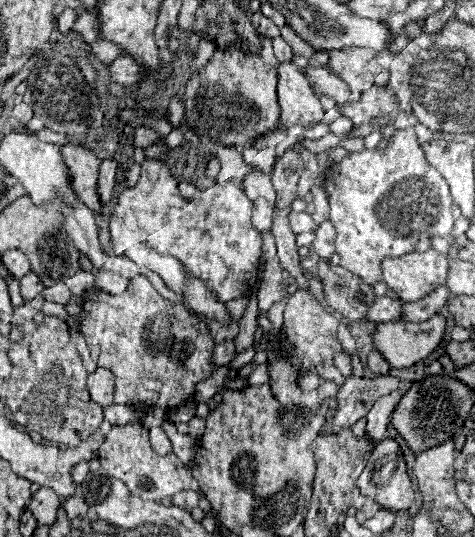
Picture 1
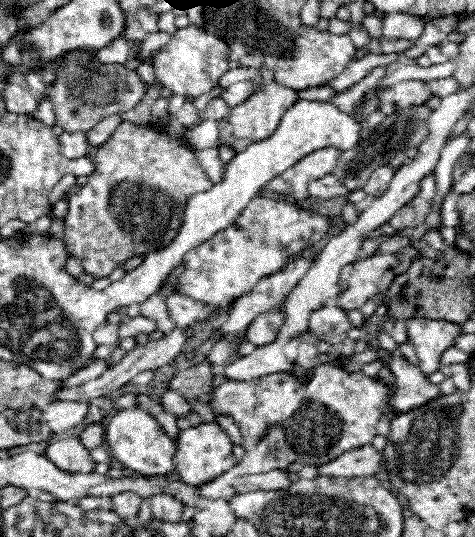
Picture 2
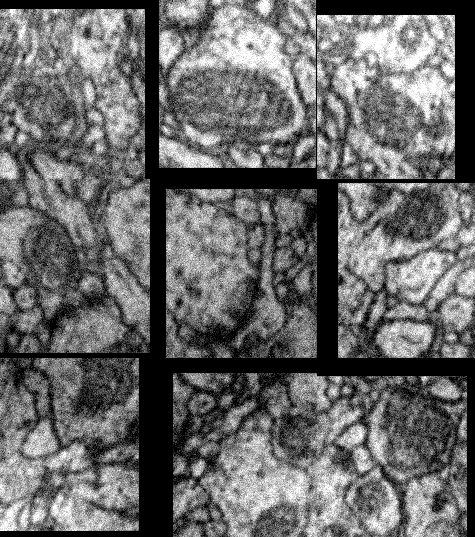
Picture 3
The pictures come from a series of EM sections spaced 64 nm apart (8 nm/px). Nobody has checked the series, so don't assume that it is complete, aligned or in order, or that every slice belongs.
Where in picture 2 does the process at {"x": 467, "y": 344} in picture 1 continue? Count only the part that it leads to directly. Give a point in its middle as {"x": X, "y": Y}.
{"x": 126, "y": 503}

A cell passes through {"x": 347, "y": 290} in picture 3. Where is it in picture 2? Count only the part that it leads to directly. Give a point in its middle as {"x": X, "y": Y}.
{"x": 193, "y": 385}

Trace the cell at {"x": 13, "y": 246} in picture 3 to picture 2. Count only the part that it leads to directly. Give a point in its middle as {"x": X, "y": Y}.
{"x": 257, "y": 119}

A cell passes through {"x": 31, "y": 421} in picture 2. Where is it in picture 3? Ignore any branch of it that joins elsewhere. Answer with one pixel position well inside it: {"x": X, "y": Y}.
{"x": 373, "y": 497}

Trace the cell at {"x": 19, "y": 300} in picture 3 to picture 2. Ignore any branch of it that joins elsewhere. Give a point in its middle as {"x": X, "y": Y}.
{"x": 215, "y": 109}

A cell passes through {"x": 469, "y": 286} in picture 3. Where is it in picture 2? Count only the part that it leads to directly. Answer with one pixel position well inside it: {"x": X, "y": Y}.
{"x": 314, "y": 411}

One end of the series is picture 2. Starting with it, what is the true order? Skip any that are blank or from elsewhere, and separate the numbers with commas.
2, 1, 3

